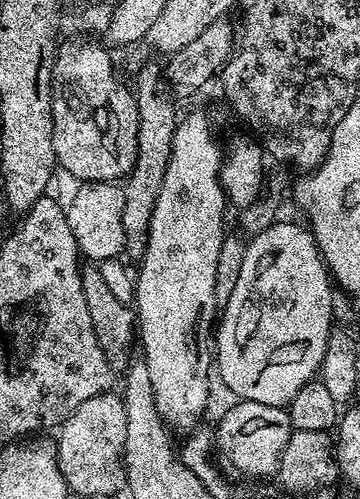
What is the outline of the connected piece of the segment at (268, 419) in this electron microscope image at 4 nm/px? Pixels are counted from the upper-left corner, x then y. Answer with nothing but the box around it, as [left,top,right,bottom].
[213,400,292,480]

